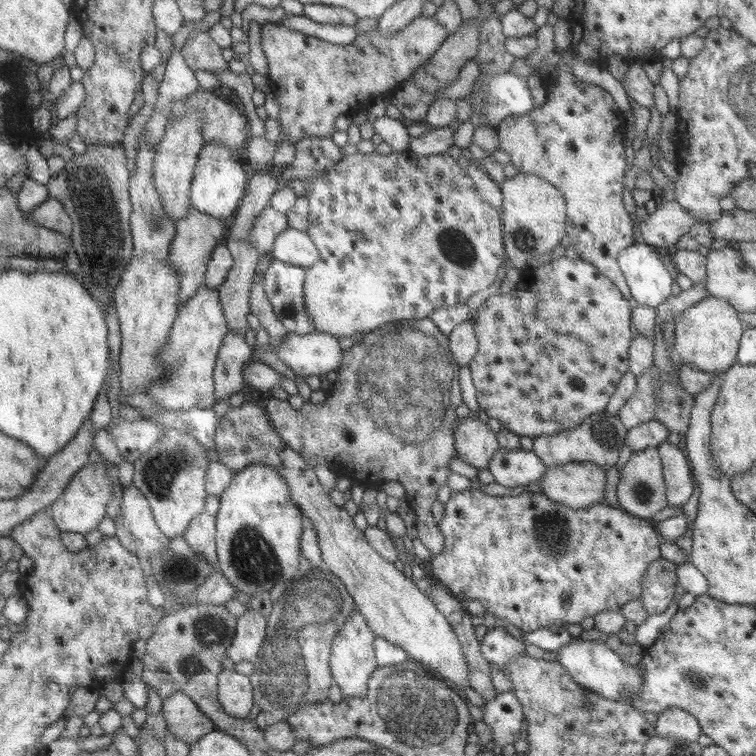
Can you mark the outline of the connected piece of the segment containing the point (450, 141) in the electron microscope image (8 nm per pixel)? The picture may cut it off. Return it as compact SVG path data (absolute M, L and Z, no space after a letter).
M446 126L434 127L419 137L410 136L405 152L416 156L446 154L448 148L454 146L454 133L454 128Z

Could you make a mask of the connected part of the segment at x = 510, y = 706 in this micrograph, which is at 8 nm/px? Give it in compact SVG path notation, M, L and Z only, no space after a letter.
M510 691L499 692L482 709L482 721L492 728L493 741L498 746L508 746L520 739L520 726L524 722L523 706Z

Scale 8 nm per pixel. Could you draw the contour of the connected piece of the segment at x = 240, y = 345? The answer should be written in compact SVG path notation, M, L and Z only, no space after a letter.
M228 332L219 348L219 358L215 362L215 394L218 398L230 398L240 392L246 383L243 371L251 360L253 348L248 346L251 335L244 332Z

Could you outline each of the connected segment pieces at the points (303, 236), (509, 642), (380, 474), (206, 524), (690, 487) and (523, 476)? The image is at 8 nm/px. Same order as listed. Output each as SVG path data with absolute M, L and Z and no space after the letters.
M291 226L275 240L275 248L271 253L276 260L303 269L310 268L321 258L319 248L310 234Z
M504 626L488 630L480 642L480 651L495 670L500 670L500 667L510 659L526 655L524 641L511 635Z
M428 316L422 320L411 320L410 322L394 322L389 326L384 326L377 332L371 331L358 345L356 344L348 351L344 352L341 366L337 371L337 378L332 383L332 387L326 391L326 401L324 404L306 403L302 409L290 407L288 401L275 397L268 397L264 402L267 415L271 424L275 427L276 433L286 442L288 446L299 453L313 468L317 464L329 467L331 471L338 472L340 477L349 477L351 480L360 482L367 490L388 481L397 481L406 489L404 500L412 507L416 514L416 528L418 538L432 556L439 554L445 548L445 536L440 528L440 520L436 520L436 504L440 504L440 487L448 485L448 476L452 476L452 464L456 464L456 457L459 457L455 448L456 433L456 408L463 404L460 394L460 385L464 380L460 380L460 363L455 358L455 353L450 347L451 336L446 336L442 329Z
M209 495L207 510L192 519L185 534L185 540L191 548L202 554L213 566L218 560L218 540L214 540L214 536L218 533L218 514L221 506L222 502L218 496Z
M664 442L657 447L663 461L663 476L665 478L670 506L682 507L694 492L694 477L691 463L681 446Z
M501 449L495 453L488 470L496 483L512 489L540 481L547 474L548 467L534 452Z

